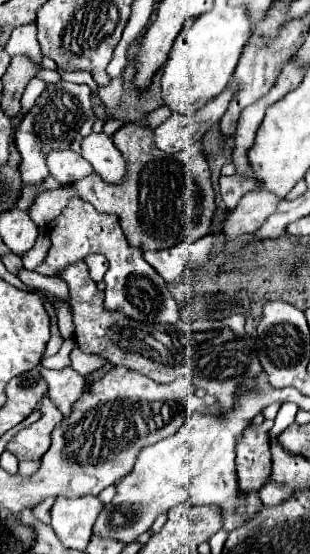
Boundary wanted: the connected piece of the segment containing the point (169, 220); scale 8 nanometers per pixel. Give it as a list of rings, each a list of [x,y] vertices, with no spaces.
[[[128,124],[126,128],[118,130],[114,134],[114,146],[118,148],[118,152],[122,152],[126,156],[126,168],[130,168],[130,172],[126,172],[126,182],[124,184],[106,184],[106,180],[102,180],[98,174],[90,174],[84,180],[74,182],[72,186],[64,186],[60,190],[48,190],[44,194],[40,194],[34,202],[29,212],[31,219],[39,227],[45,227],[56,216],[60,215],[62,210],[67,206],[69,197],[80,196],[82,200],[90,202],[98,212],[108,212],[120,218],[122,230],[126,240],[140,248],[140,250],[162,250],[162,248],[172,248],[174,244],[182,242],[182,240],[198,240],[202,236],[206,236],[210,232],[212,226],[212,214],[214,214],[214,190],[210,184],[210,168],[206,158],[200,152],[200,146],[190,146],[186,150],[182,150],[180,154],[164,154],[158,148],[154,148],[154,132],[142,124]]]

